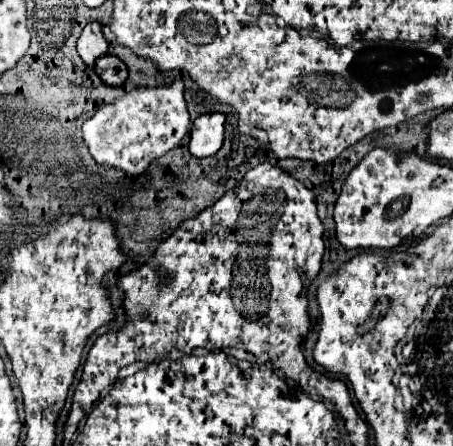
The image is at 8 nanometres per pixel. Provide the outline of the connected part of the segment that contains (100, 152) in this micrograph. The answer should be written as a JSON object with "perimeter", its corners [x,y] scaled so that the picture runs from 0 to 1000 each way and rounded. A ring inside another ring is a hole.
{"perimeter":[[[391,173],[373,191],[294,200],[223,240],[196,271],[183,276],[183,312],[214,365],[236,365],[289,392],[307,392],[338,357],[360,352],[369,339],[391,330],[417,298],[417,285],[422,267],[404,217],[404,182]]]}

